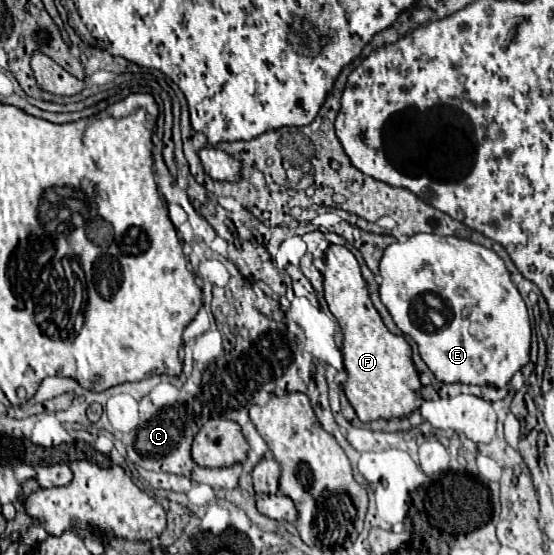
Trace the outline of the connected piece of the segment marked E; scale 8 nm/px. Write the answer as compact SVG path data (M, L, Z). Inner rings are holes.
M416 233L406 241L394 241L380 259L380 299L394 323L410 335L428 369L442 383L470 383L504 387L530 357L530 319L526 305L514 287L504 261L482 245L460 237Z

